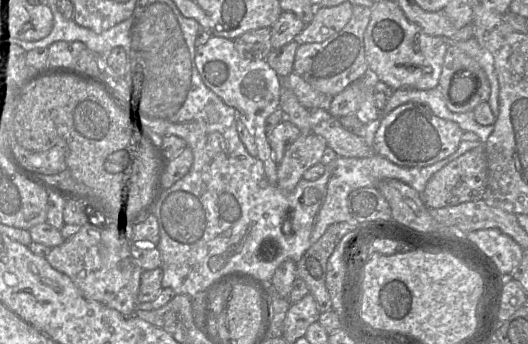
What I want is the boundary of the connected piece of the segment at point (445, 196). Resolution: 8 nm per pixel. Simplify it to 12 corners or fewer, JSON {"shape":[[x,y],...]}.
{"shape":[[485,146],[437,171],[421,196],[429,209],[484,200]]}

